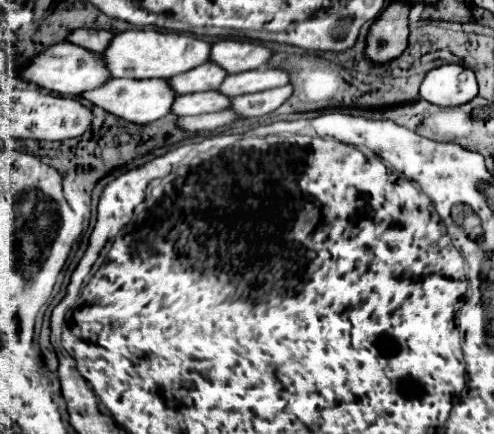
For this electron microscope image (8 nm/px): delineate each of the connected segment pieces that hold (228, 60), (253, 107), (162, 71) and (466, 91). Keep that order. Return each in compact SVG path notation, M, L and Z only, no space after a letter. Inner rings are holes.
M224 39L214 43L210 49L212 63L220 65L226 73L242 73L242 71L258 69L266 65L270 57L272 57L270 49L250 41Z
M284 85L284 87L276 87L276 89L252 93L252 95L234 97L234 99L230 99L228 109L232 109L236 115L240 115L240 119L262 117L262 115L268 115L274 109L278 109L290 95L292 95L292 85Z
M128 29L116 33L102 53L110 77L130 77L130 79L170 79L208 61L208 41L202 41L186 33L162 33L154 29ZM132 73L132 75L114 75Z
M448 63L426 73L420 85L420 97L432 105L454 107L468 103L478 95L478 83L472 71L462 65Z

